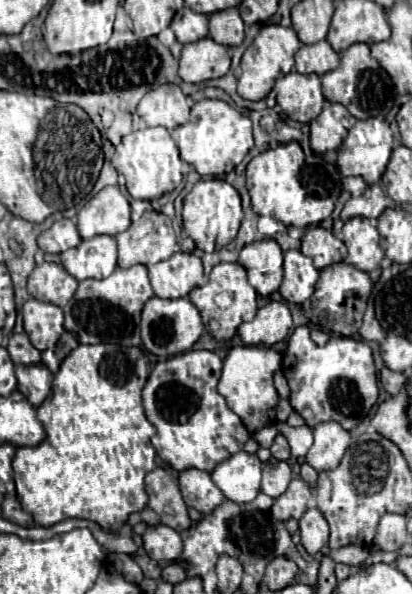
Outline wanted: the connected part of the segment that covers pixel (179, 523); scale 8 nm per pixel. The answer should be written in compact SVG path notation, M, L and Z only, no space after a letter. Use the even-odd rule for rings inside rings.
M157 466L145 476L145 488L149 494L149 508L159 514L159 520L177 532L183 532L191 526L187 516L187 506L181 498L179 484L171 472Z

